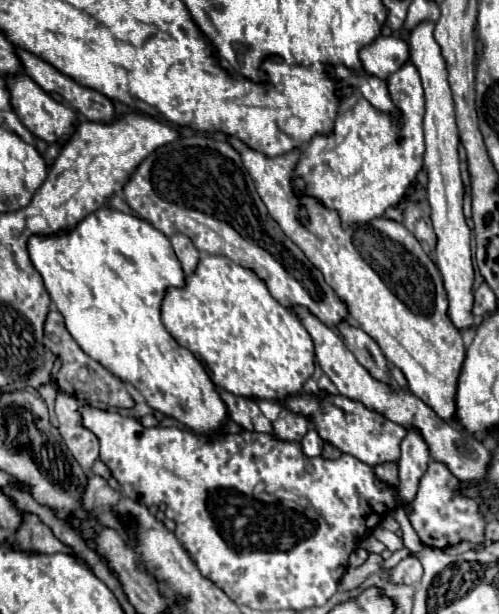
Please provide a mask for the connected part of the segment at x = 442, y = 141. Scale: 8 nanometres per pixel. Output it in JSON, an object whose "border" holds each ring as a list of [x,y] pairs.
{"border":[[[421,22],[407,36],[411,46],[411,60],[419,70],[425,88],[425,170],[427,170],[427,196],[431,204],[431,220],[437,234],[437,266],[445,280],[449,296],[449,318],[461,332],[475,326],[473,322],[473,266],[469,250],[469,226],[463,216],[463,178],[459,166],[459,134],[455,124],[455,104],[447,82],[447,68],[441,48],[433,38],[433,22]]]}

